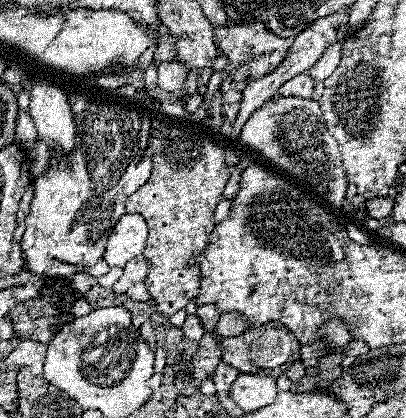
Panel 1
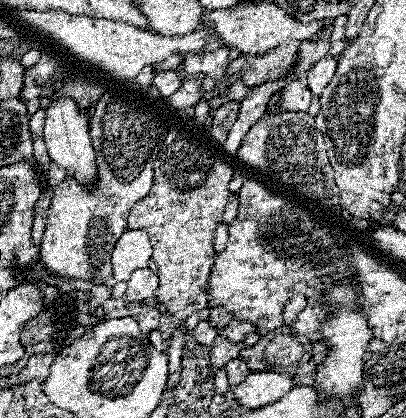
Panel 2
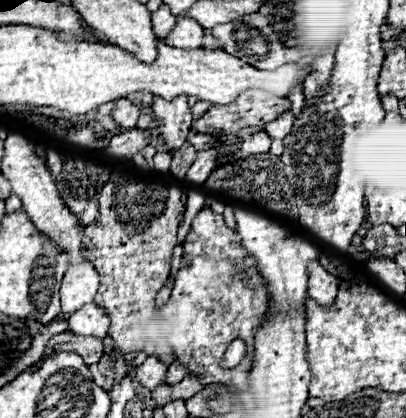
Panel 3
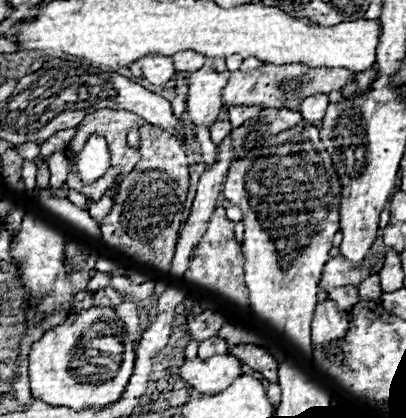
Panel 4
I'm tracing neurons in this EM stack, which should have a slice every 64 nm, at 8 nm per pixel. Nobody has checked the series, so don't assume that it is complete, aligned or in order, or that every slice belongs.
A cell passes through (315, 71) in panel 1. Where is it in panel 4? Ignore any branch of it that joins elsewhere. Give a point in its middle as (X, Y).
(314, 108)

